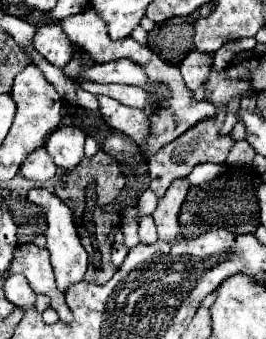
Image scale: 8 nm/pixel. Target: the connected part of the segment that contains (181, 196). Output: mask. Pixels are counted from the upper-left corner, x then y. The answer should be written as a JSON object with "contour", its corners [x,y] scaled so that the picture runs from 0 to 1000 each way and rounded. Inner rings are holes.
{"contour":[[[699,528],[654,534],[647,552],[624,563],[624,575],[602,587],[586,622],[579,622],[579,652],[594,670],[594,705],[609,711],[669,711],[684,705],[677,664],[669,664],[669,628],[677,611],[699,587]]]}

